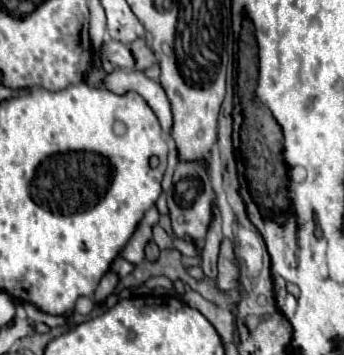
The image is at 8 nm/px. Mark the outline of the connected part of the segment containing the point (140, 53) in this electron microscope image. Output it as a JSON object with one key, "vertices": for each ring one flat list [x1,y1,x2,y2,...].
{"vertices":[[137,39,137,41,133,41,129,47,131,47,133,59,135,59,135,69,137,69,137,71,145,71,145,69,149,69,149,67,153,65,153,53,151,53,151,49,147,47,145,39]]}

